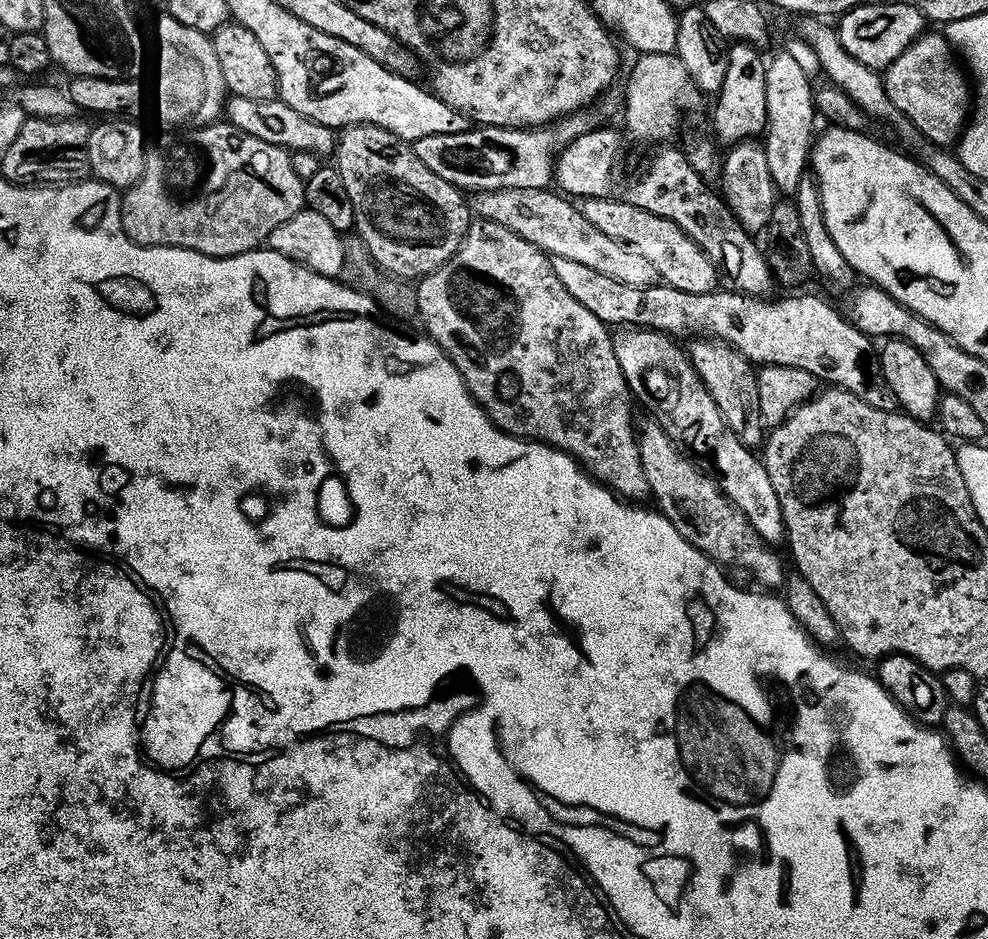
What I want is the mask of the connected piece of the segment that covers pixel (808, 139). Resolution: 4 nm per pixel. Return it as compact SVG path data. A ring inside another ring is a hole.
M783 48L767 61L766 112L767 126L762 136L767 167L777 193L793 197L804 179L814 136L815 93L811 77L803 73L799 63Z

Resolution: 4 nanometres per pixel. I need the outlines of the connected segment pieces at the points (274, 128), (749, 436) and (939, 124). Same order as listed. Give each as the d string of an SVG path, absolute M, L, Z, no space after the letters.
M231 95L225 101L224 114L229 123L235 125L236 128L240 128L244 133L253 134L264 142L270 142L271 145L278 145L292 152L312 152L326 158L326 155L329 157L335 153L338 144L333 129L298 114L293 107L286 105L279 98L258 100Z
M696 338L689 344L692 345L687 345L686 348L688 359L695 366L706 390L710 390L730 430L747 448L759 449L766 439L766 428L760 419L758 382L752 361L747 360L741 352L734 350L724 341L715 338Z
M920 35L890 62L882 75L890 102L921 136L941 146L959 141L970 116L970 80L947 36Z

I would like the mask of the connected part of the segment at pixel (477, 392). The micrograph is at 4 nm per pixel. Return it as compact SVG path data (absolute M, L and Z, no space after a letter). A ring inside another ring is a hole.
M480 220L469 223L468 232L464 235L464 241L458 246L458 250L438 270L434 270L428 276L423 277L415 285L416 311L419 319L424 319L423 331L431 336L434 343L444 351L454 362L454 366L464 379L468 392L474 397L476 403L484 409L486 415L493 420L503 432L512 436L522 436L526 440L538 440L542 444L551 444L553 448L561 448L568 453L581 468L600 484L612 489L617 496L627 498L632 502L643 501L643 496L649 495L648 482L642 470L642 458L638 454L638 428L632 425L632 412L628 409L630 393L628 383L622 374L622 366L618 366L618 358L614 354L612 345L613 333L609 325L603 324L586 306L580 305L575 298L566 291L566 286L558 282L557 275L552 269L552 261L542 249L535 248L526 238L514 234L514 230L506 230L506 226L498 226L493 220Z

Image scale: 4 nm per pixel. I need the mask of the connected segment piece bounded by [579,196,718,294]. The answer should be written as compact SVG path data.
M589 196L579 205L579 209L586 222L598 226L602 234L607 234L609 238L628 245L638 254L642 254L642 258L648 259L654 265L656 275L663 283L674 286L678 290L686 290L690 294L710 292L717 287L716 265L674 222L666 218L658 218L658 214L650 214L638 206L612 196L602 198Z

